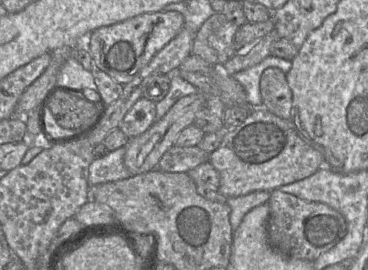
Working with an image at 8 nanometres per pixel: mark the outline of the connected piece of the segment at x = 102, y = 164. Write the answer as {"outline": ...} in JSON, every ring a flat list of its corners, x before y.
{"outline":[[125,146,95,158,89,167,89,186,120,181,132,177,124,165]]}

